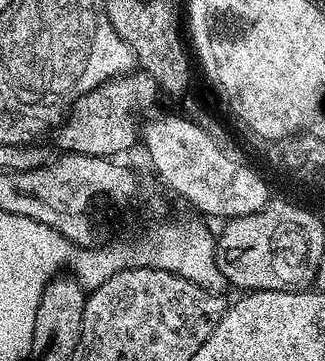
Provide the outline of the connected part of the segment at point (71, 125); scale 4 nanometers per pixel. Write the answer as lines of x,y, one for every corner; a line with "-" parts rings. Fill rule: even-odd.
133,72
112,78
106,84
82,95
67,113
64,124
56,134
61,151
70,154
85,154
99,158
115,159
138,142
136,117
155,100
158,95
156,81
143,72

